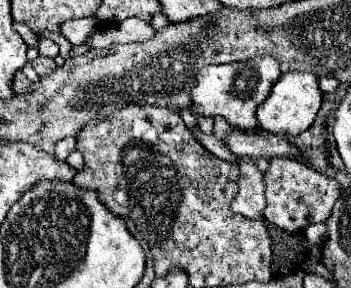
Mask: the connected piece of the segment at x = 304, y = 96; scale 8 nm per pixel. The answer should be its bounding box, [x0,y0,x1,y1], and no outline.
[256,72,322,136]

